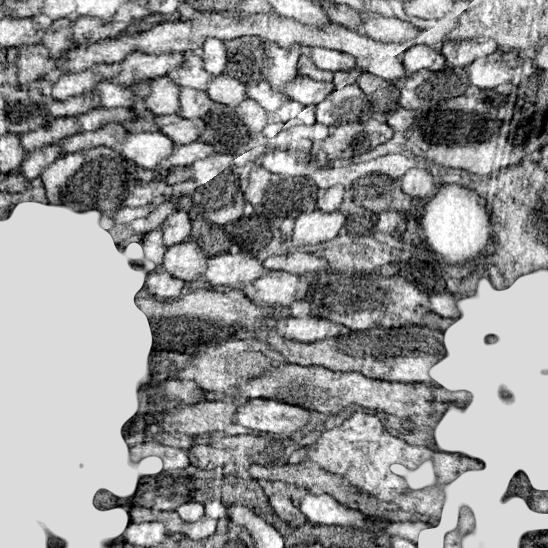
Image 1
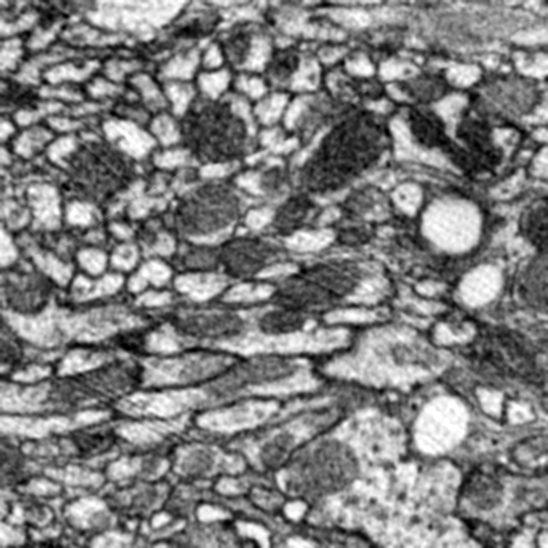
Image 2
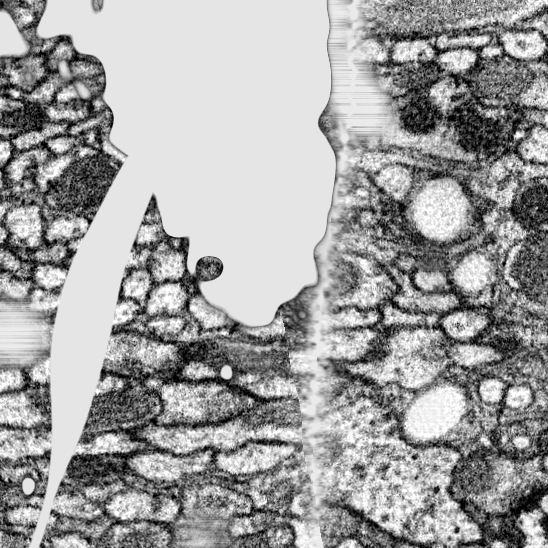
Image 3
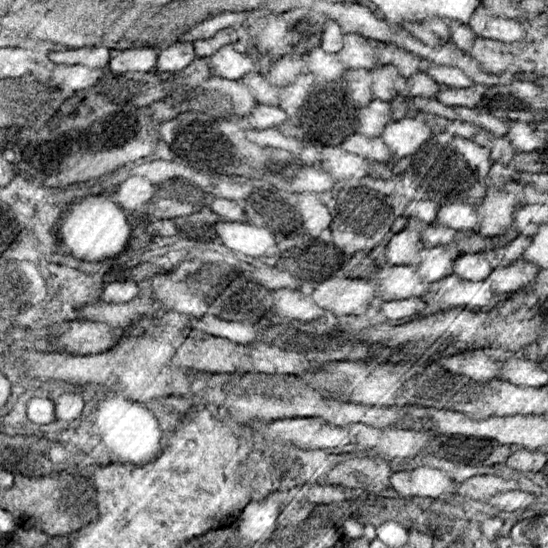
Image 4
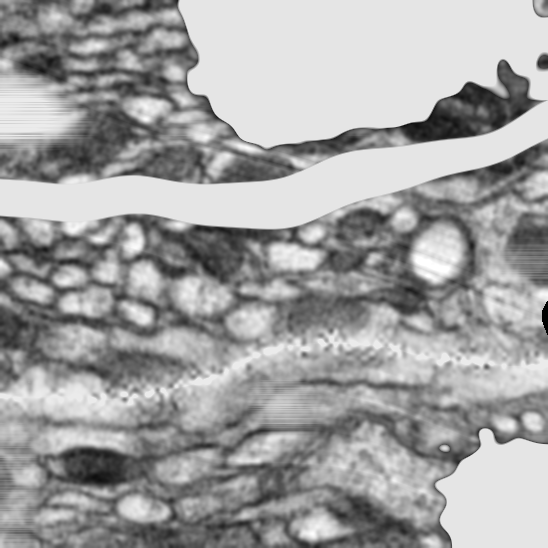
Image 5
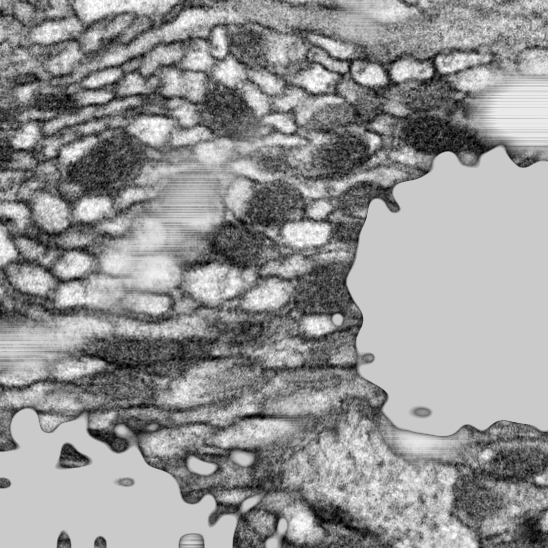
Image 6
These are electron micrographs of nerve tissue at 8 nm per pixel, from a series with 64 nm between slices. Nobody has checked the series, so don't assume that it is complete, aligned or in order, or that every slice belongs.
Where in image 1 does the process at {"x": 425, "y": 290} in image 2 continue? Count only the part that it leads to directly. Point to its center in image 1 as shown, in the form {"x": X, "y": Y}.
{"x": 447, "y": 306}

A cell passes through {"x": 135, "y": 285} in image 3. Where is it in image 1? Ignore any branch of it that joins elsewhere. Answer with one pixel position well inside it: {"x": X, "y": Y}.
{"x": 150, "y": 252}

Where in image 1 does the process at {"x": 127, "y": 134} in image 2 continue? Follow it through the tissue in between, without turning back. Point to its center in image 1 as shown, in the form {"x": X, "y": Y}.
{"x": 149, "y": 150}

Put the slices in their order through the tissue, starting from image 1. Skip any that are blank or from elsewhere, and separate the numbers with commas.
1, 5, 6, 4, 3, 2

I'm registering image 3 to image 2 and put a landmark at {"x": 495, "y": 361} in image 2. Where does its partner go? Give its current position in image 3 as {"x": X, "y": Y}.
{"x": 497, "y": 348}

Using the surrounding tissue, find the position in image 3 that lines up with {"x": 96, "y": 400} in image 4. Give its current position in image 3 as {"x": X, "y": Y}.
{"x": 467, "y": 387}

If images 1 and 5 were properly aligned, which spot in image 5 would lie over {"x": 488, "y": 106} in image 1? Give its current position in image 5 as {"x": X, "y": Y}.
{"x": 465, "y": 102}

